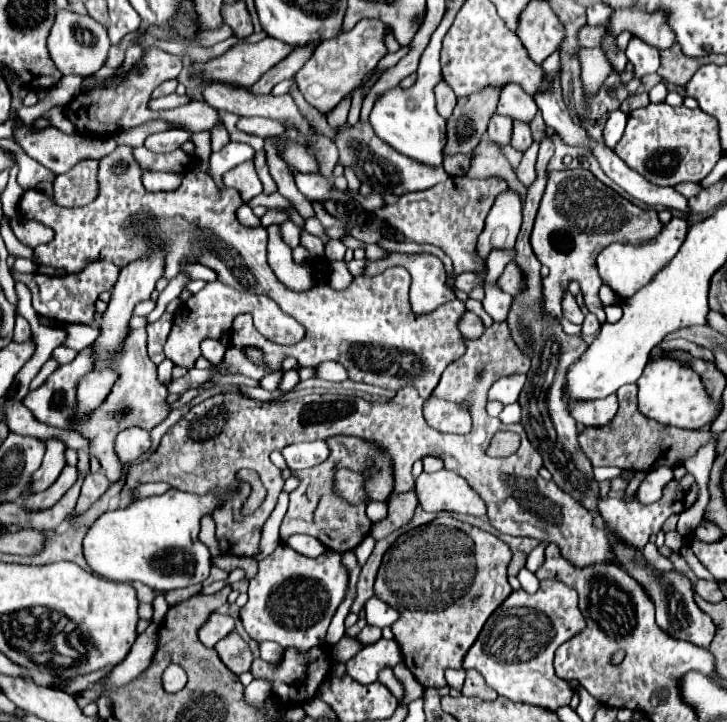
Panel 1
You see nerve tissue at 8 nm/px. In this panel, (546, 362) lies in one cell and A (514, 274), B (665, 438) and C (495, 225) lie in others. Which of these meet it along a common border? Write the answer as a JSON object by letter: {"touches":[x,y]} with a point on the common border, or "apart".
{"A":{"touches":[524,278]},"B":{"touches":[583,452]},"C":{"touches":[520,226]}}

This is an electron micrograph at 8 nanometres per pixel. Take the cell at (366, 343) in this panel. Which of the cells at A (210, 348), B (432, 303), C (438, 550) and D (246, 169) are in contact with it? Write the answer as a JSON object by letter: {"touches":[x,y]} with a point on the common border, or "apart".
{"A":{"touches":[225,356]},"B":{"touches":[409,289]},"C":"apart","D":{"touches":[238,192]}}

